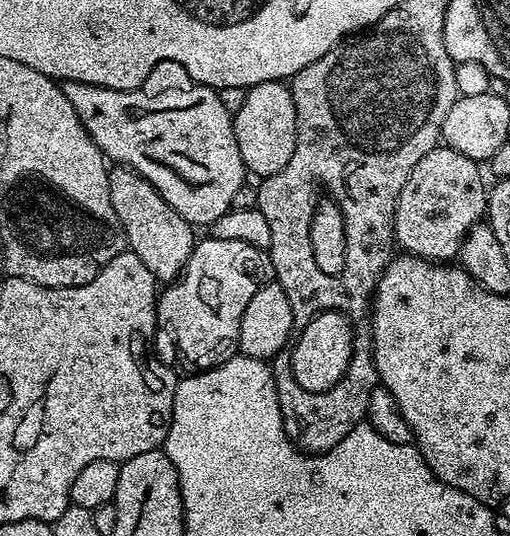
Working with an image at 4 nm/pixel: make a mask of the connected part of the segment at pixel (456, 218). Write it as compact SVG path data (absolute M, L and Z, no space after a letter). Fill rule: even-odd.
M439 145L431 149L431 153L426 153L415 169L411 169L411 177L407 177L407 182L403 184L403 193L399 193L393 226L396 246L404 254L434 261L453 261L460 256L465 235L487 215L487 183L485 187L485 179L477 167L480 167L478 160L463 157L463 153Z

